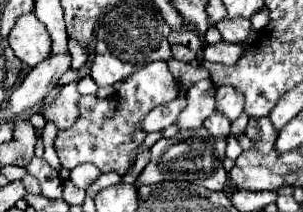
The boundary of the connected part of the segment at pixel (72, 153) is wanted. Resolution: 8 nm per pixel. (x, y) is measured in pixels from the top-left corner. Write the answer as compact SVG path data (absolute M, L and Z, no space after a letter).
M155 61L145 65L143 69L129 75L120 85L115 97L99 99L97 95L83 95L77 103L79 117L73 127L67 131L59 131L53 145L59 155L59 161L65 169L73 169L81 163L93 163L99 167L101 173L119 173L121 177L133 169L135 155L139 145L145 141L147 131L143 131L145 115L163 105L173 101L179 93L177 81L171 77L165 61Z

